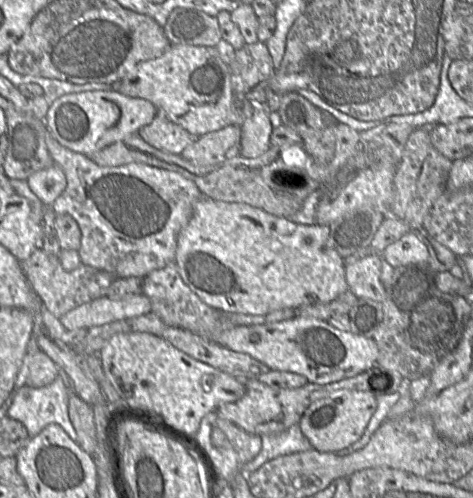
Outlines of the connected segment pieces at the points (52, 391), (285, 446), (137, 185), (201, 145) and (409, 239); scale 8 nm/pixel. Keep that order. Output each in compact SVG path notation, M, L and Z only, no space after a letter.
M59 374L52 383L41 388L25 385L14 397L7 411L7 417L21 422L31 438L38 435L47 425L57 424L71 439L77 442L77 434L68 415L70 392L74 391L69 391Z
M297 424L276 434L262 435L262 447L258 455L242 467L245 479L247 475L260 468L264 463L279 456L313 449Z
M46 129L45 142L56 165L65 173L67 185L50 205L56 215L72 216L81 232L78 249L81 264L105 271L114 278L141 277L173 264L179 233L187 224L195 203L203 198L197 185L179 173L143 163L117 167L96 164L90 157L62 146Z
M235 124L198 136L180 154L198 166L219 164L239 154L241 129Z
M410 231L388 245L382 251L381 256L392 267L398 268L427 262L429 252L426 244L419 238L418 231Z

